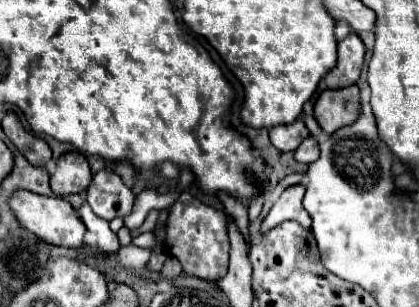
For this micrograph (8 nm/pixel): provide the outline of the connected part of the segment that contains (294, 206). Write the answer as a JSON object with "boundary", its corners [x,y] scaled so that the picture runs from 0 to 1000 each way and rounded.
{"boundary":[[[706,599],[706,606],[683,612],[673,625],[673,638],[663,645],[663,658],[654,658],[654,671],[644,678],[640,704],[625,717],[621,762],[635,762],[640,749],[649,749],[654,736],[663,736],[678,717],[706,717],[716,736],[740,743],[745,710],[735,697],[726,697],[721,638],[726,638],[726,606]]]}

